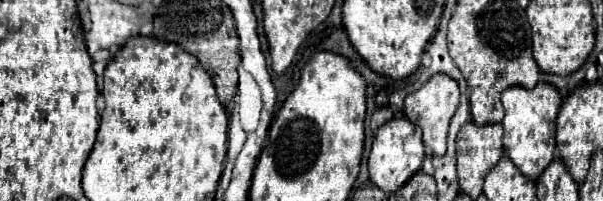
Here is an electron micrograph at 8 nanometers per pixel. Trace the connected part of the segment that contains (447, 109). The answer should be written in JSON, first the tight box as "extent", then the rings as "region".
{"extent":[405,73,459,155],"region":[[[445,73],[433,75],[421,89],[415,93],[409,93],[405,97],[405,117],[419,125],[423,129],[423,143],[433,155],[443,155],[447,149],[447,131],[449,131],[449,121],[459,105],[459,85],[453,77],[447,77]]]}

